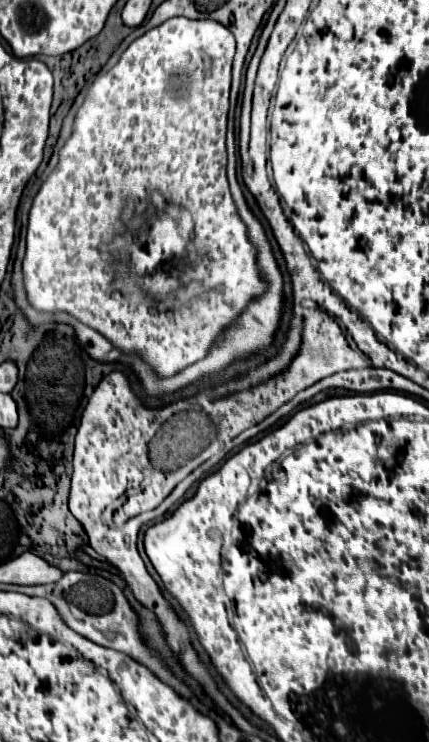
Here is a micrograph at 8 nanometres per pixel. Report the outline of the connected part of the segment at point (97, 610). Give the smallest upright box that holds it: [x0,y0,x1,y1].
[17,573,189,691]

